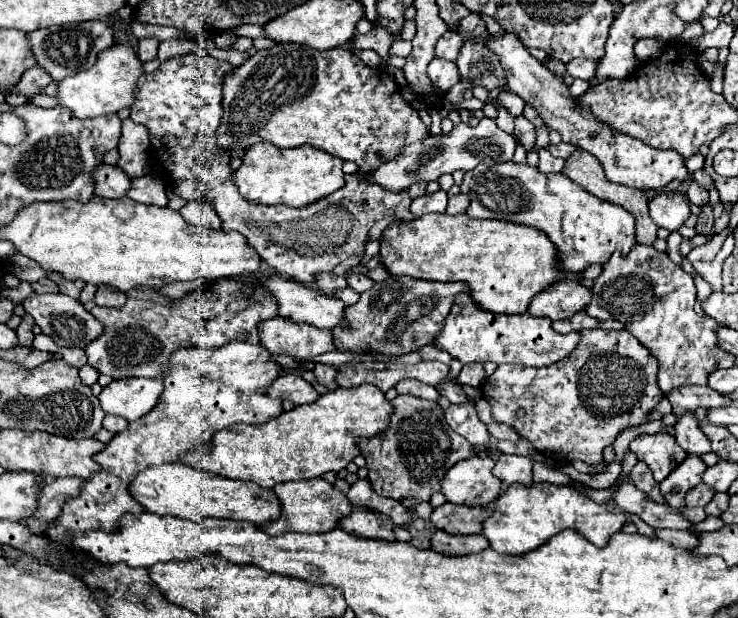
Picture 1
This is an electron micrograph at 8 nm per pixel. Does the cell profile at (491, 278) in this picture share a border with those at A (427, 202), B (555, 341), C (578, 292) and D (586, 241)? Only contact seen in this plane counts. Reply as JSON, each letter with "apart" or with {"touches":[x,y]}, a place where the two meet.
{"A":{"touches":[429,213]},"B":{"touches":[492,311]},"C":{"touches":[542,291]},"D":{"touches":[525,226]}}

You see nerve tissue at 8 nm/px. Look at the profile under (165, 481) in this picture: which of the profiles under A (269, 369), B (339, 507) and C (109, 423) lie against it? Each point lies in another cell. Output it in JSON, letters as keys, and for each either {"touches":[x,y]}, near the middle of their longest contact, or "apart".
{"A":{"touches":[140,472]},"B":{"touches":[279,511]},"C":"apart"}

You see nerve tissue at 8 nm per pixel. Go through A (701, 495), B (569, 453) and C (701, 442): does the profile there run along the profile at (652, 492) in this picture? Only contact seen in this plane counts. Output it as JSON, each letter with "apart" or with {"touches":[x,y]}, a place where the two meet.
{"A":"apart","B":"apart","C":"apart"}

